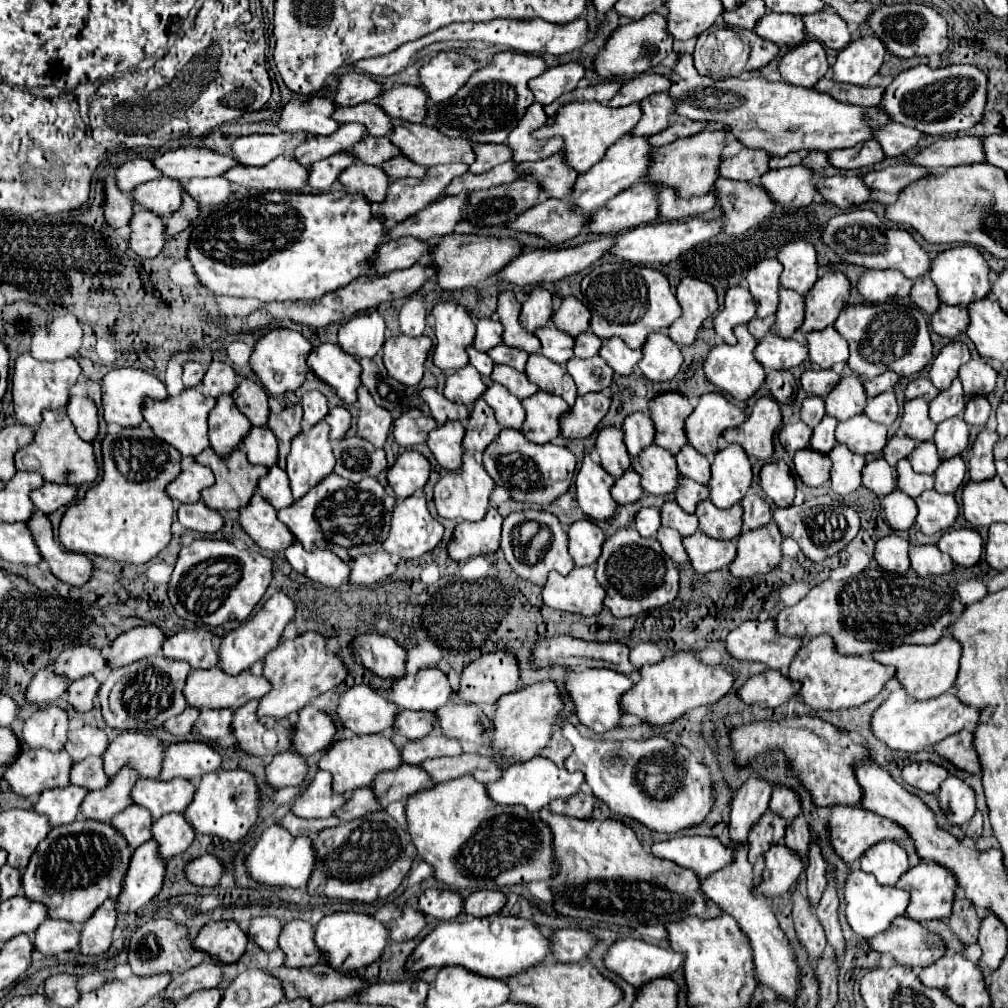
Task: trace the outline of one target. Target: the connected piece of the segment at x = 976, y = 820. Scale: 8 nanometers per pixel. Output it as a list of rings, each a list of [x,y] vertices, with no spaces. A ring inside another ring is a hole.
[[[976,811],[976,815],[972,817],[972,821],[966,825],[964,829],[964,839],[970,839],[970,841],[978,841],[982,835],[982,813]]]

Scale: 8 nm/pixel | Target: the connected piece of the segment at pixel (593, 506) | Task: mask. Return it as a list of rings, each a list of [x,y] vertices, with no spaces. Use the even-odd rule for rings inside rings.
[[[584,455],[584,463],[576,475],[576,499],[580,509],[594,521],[610,521],[618,509],[610,497],[610,487],[614,485],[612,475],[608,475],[600,465],[596,465],[590,455]]]

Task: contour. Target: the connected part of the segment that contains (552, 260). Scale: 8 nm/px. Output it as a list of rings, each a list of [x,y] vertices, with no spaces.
[[[604,235],[596,241],[588,241],[578,247],[566,247],[566,249],[536,249],[536,251],[524,251],[516,259],[512,259],[500,273],[498,277],[506,283],[526,287],[526,285],[536,285],[536,283],[552,283],[560,281],[572,273],[578,273],[586,267],[590,267],[594,261],[598,261],[614,243],[614,237]]]

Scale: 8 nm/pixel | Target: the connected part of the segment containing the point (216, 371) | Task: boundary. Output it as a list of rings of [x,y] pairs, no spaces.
[[[214,361],[204,375],[204,383],[202,383],[200,391],[208,397],[218,399],[220,395],[232,395],[232,391],[236,391],[238,383],[240,383],[240,377],[234,373],[234,369],[230,365]]]

